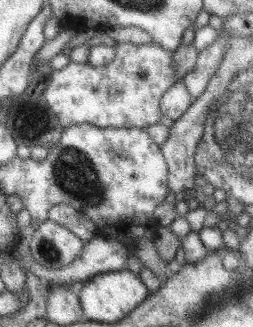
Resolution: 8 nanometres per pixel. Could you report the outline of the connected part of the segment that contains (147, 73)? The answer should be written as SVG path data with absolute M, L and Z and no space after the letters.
M116 43L114 58L108 66L92 67L69 62L66 67L54 70L45 87L44 100L60 121L60 129L88 123L106 128L140 128L159 123L159 101L162 94L175 84L172 52L158 45L132 45Z

